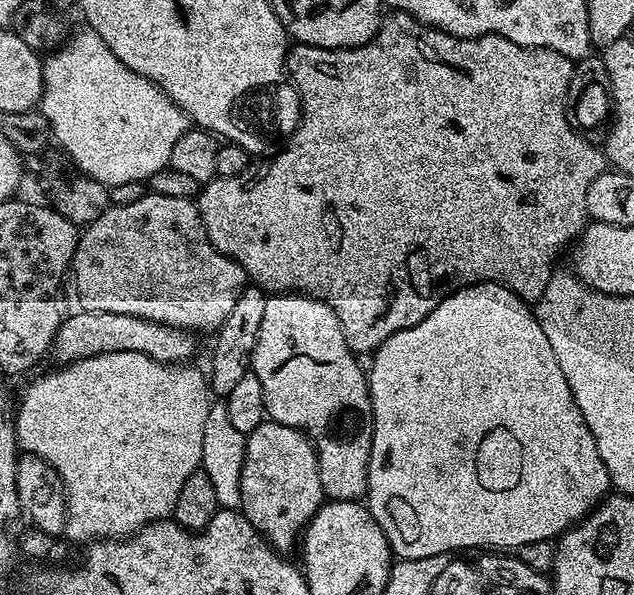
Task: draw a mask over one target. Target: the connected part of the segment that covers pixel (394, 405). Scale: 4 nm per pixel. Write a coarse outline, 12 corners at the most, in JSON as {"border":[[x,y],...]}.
{"border":[[479,282],[367,367],[397,559],[610,494],[533,307]]}

